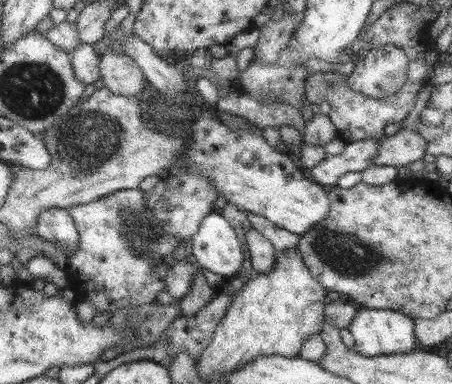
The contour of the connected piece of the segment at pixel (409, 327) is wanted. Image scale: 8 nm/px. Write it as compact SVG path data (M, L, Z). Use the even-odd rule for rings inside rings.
M360 307L347 328L353 337L353 350L363 357L404 354L417 347L414 319L395 310Z

